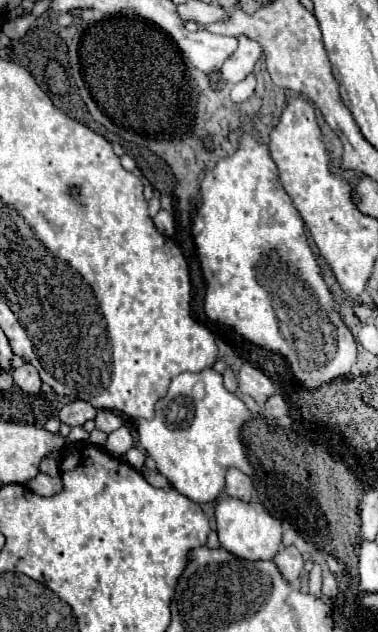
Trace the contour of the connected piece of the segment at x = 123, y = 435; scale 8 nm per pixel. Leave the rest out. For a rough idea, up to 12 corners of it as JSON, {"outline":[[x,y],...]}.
{"outline":[[128,426],[108,434],[106,450],[124,456],[132,448]]}

